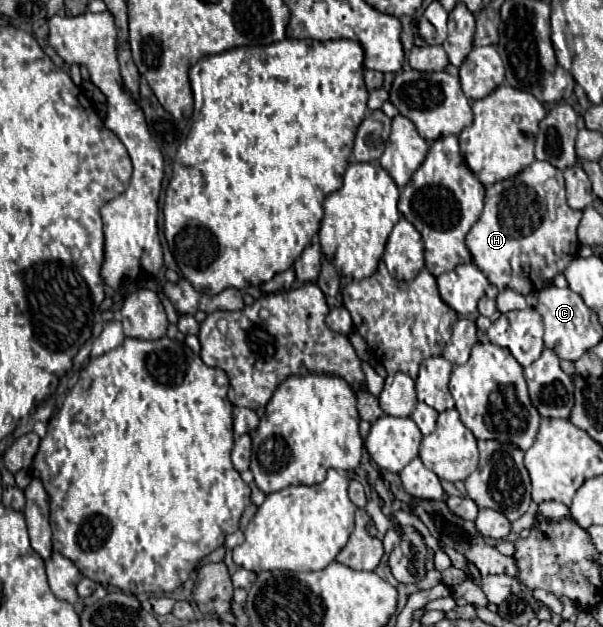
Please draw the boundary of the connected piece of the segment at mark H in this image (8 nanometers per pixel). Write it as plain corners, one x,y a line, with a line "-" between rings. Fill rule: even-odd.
535,160
531,166
521,170
517,176
501,180
487,188
485,194
485,208
481,212
481,218
473,224
473,228
467,234
467,248
475,260
475,264
481,268
481,272
487,276
491,284
495,284
499,290
513,288
521,294
533,294
539,292
549,278
561,274
571,260
579,252
579,240
577,240
577,226
581,220
581,212
567,206
565,200
565,188
563,188
563,172
551,166
549,162
-
555,180
557,190
547,194
547,182

